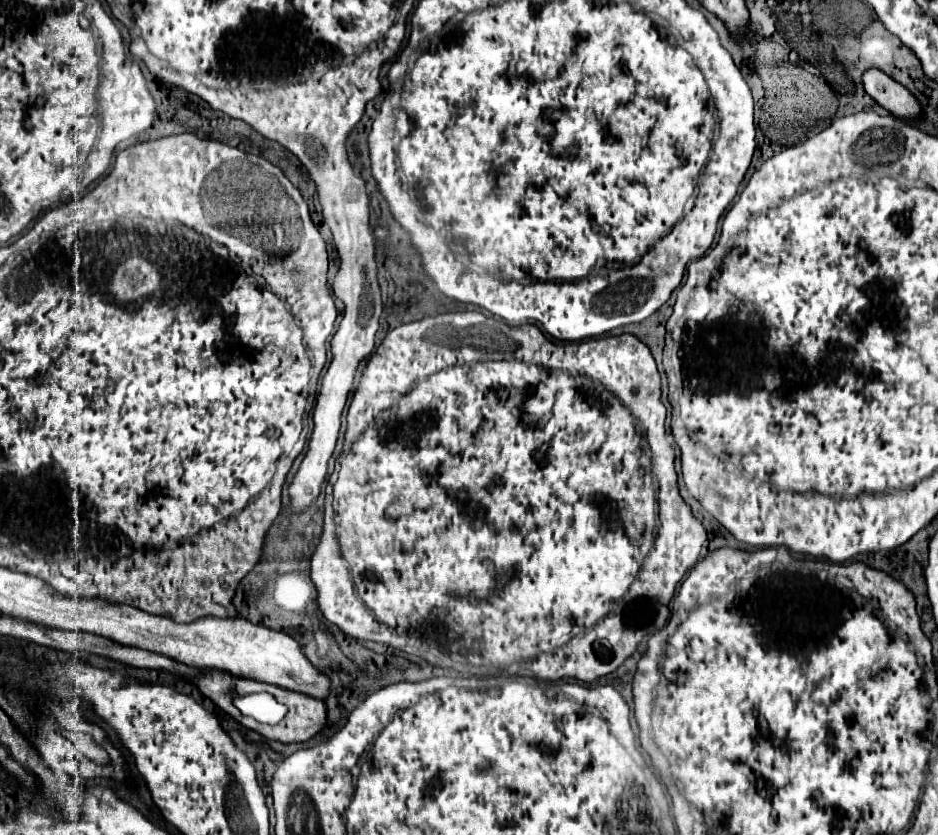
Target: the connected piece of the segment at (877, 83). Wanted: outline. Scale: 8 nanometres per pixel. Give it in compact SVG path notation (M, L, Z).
M867 69L861 77L867 95L871 95L881 107L891 111L895 117L917 117L921 107L917 99L889 75L879 69Z

